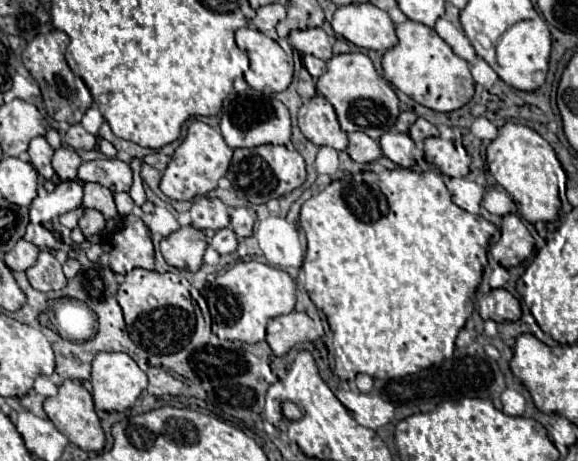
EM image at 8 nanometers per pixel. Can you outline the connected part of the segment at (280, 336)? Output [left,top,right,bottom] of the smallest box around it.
[267,311,323,357]

